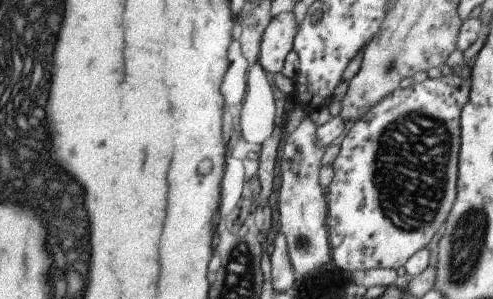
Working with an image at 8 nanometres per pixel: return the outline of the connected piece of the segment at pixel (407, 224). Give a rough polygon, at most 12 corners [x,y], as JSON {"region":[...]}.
{"region":[[469,81],[387,95],[327,189],[343,270],[398,269],[445,224]]}

